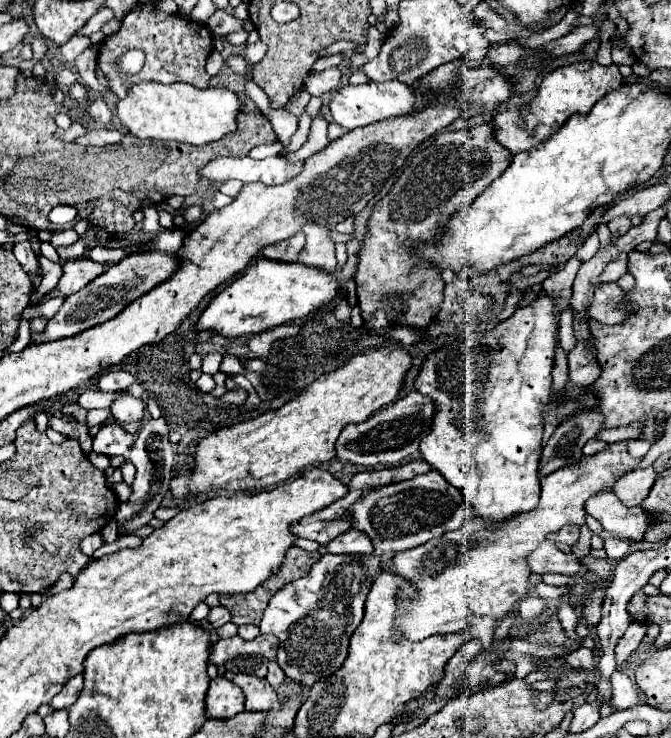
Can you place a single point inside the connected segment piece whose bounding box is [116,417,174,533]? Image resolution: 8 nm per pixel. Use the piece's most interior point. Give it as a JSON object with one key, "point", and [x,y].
{"point":[152,456]}

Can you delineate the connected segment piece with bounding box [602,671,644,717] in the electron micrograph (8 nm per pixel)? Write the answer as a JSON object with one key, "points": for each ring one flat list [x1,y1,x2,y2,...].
{"points":[[614,671,612,673,612,703,608,705,608,709,602,713,602,717,606,715,612,715,616,711,622,711,622,709,630,709,638,703,642,703,642,695,634,683,632,677,628,677,626,673,622,671]]}

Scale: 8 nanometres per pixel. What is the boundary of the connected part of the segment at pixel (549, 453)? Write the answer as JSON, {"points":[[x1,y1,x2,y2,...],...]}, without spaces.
{"points":[[596,409,578,411,576,415,560,423,554,435,548,439,546,447,542,449,540,473,548,475,560,467,580,461,584,443,602,429,602,423,604,417]]}

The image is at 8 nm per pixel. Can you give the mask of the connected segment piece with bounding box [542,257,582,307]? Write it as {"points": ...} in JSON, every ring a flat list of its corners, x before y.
{"points":[[572,257,572,259,566,261,566,265,564,265,560,271,556,271,554,275,550,275,550,277,542,283,542,289,546,289,546,291,552,291,552,289,554,289,554,291,556,291,556,289,560,291,560,299,564,299,564,303,560,303,562,307,566,307,568,301,570,301,572,281,574,281,574,277,576,277,580,265,582,265,582,261,576,259,576,257]]}

